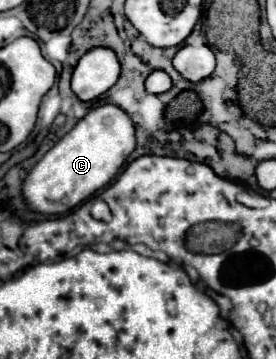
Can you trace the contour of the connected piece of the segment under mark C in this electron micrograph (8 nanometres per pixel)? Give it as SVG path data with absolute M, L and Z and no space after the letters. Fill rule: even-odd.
M102 104L90 110L78 124L50 148L24 180L28 206L42 214L64 214L106 188L136 148L136 126L116 104Z

